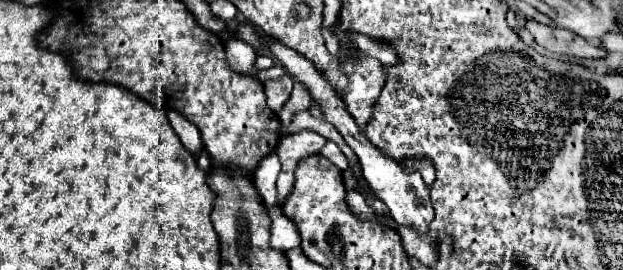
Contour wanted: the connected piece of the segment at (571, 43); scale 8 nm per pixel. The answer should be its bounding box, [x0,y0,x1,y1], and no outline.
[525,21,607,59]

